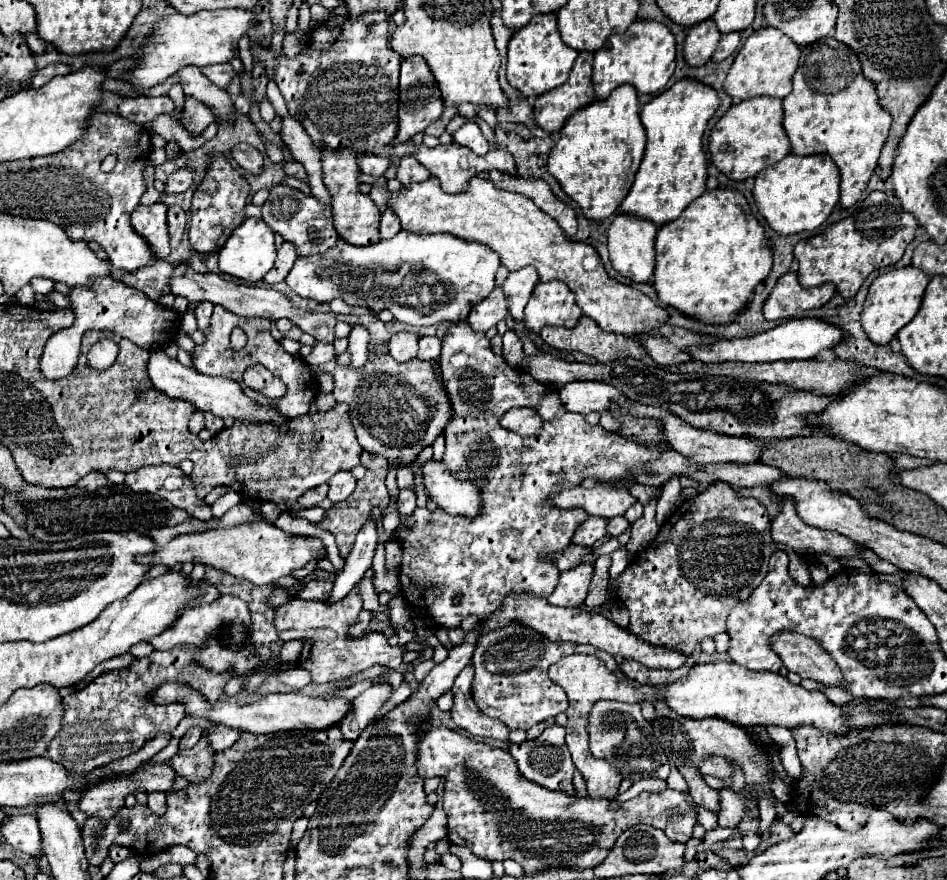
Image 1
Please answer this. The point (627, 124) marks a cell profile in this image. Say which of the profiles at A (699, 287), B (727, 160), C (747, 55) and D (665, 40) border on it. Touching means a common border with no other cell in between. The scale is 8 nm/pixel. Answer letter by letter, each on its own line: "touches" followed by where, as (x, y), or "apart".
A: apart
B: apart
C: apart
D: touches (618, 87)

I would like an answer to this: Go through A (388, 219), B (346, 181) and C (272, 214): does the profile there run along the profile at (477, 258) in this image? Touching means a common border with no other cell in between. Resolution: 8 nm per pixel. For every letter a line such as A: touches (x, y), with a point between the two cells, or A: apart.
A: touches (393, 236)
B: touches (358, 245)
C: touches (321, 252)

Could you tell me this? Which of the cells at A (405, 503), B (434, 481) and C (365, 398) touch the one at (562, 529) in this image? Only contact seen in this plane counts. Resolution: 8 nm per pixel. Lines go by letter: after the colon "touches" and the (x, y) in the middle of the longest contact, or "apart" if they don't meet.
A: touches (411, 514)
B: touches (465, 479)
C: touches (451, 407)

